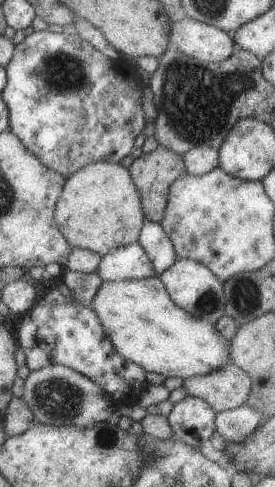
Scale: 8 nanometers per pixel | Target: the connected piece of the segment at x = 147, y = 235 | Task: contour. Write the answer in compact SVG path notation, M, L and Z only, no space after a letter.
M147 218L137 241L148 254L150 264L153 265L154 274L157 277L171 268L175 261L179 259L165 229L160 224L151 222Z

